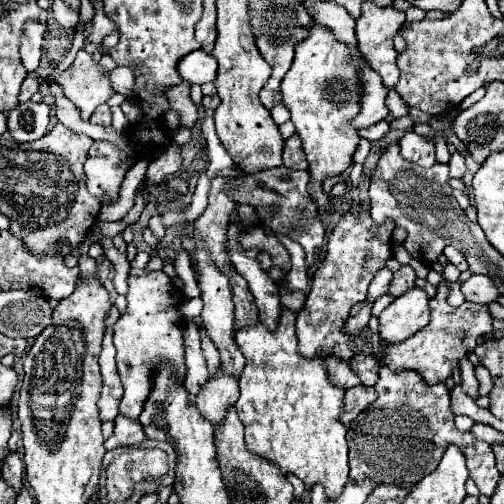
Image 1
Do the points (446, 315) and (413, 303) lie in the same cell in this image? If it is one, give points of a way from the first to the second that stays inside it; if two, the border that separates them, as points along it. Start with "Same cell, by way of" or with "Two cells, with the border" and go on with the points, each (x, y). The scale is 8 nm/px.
Two cells, with the border (392, 344), (408, 340), (413, 334), (416, 334), (429, 324), (431, 321), (430, 299)

